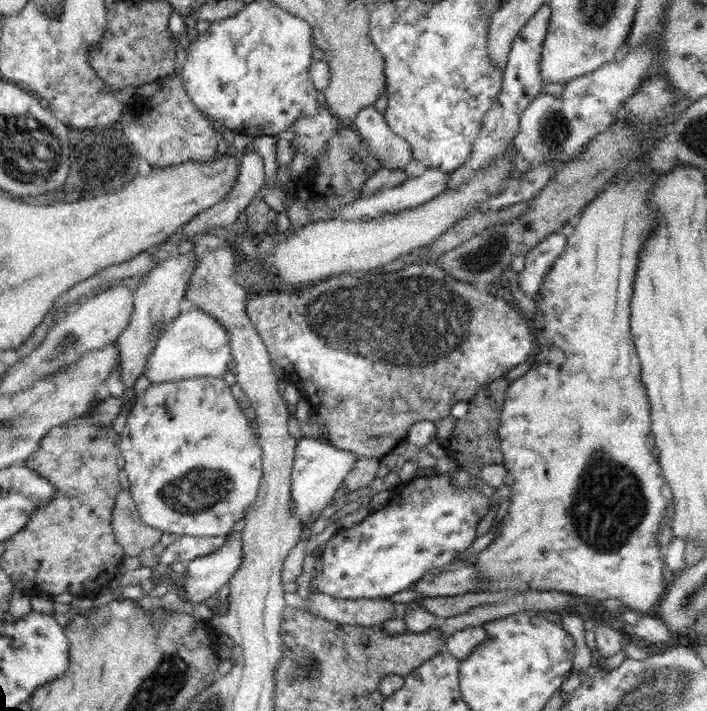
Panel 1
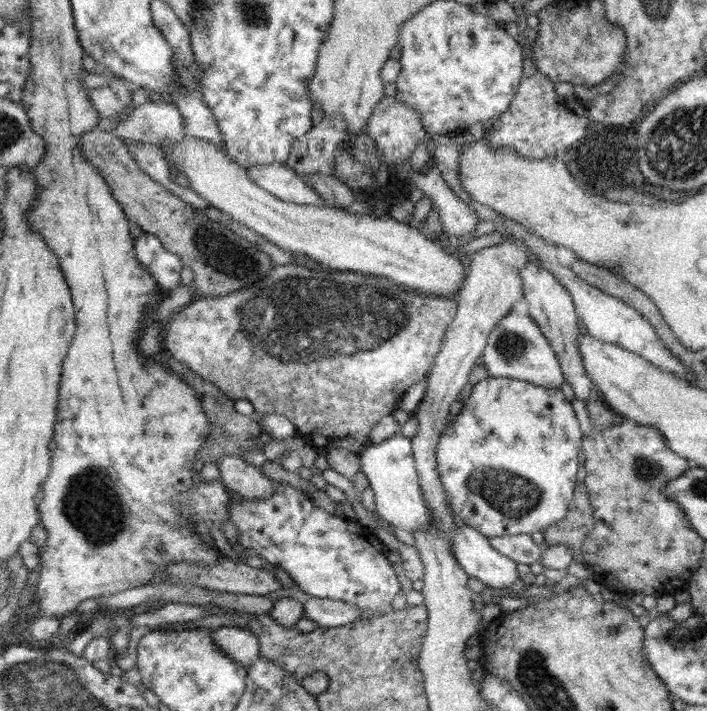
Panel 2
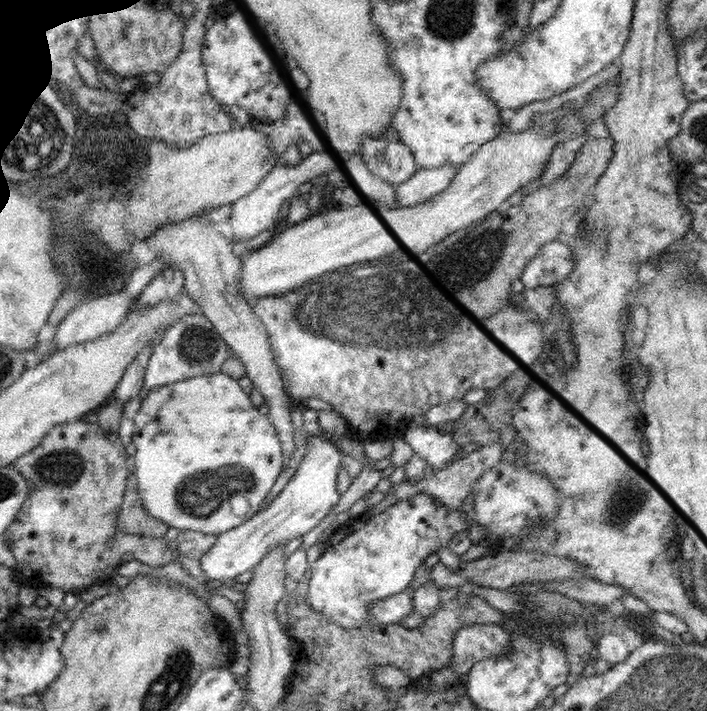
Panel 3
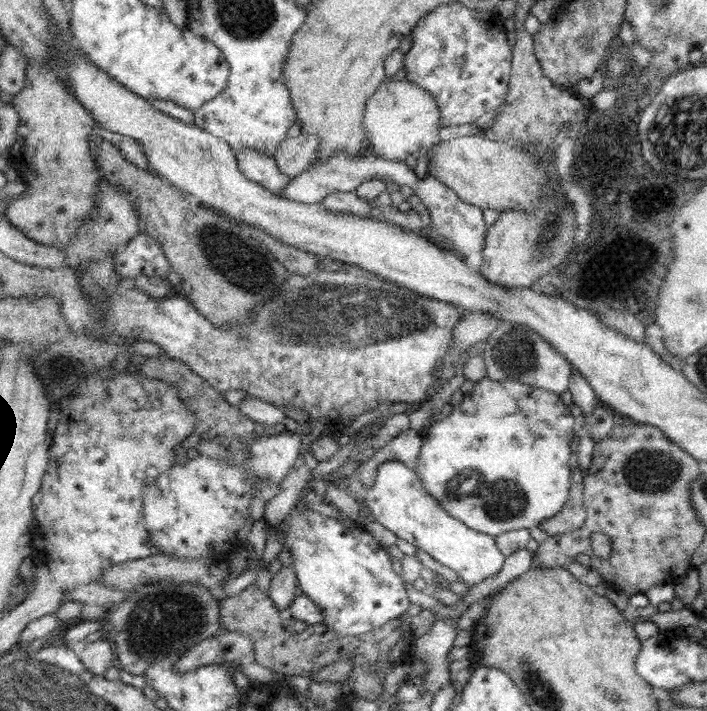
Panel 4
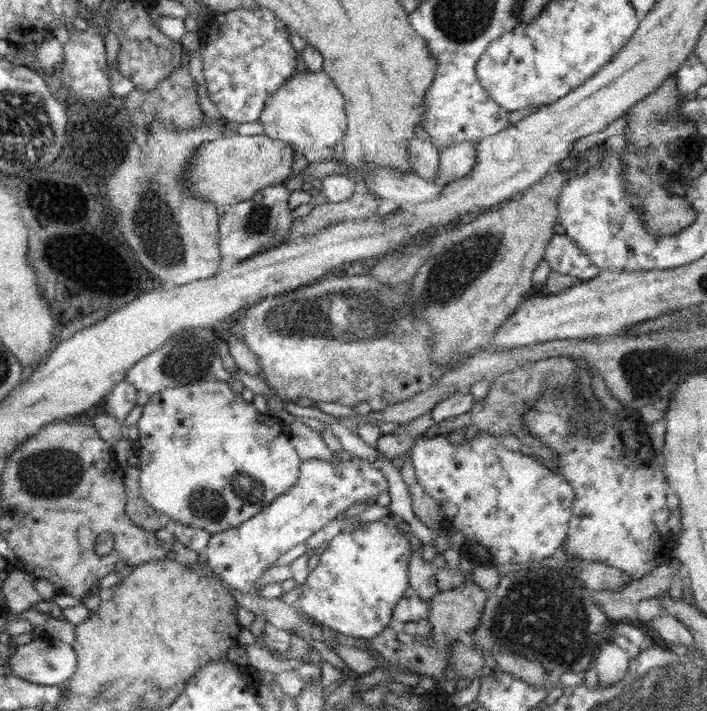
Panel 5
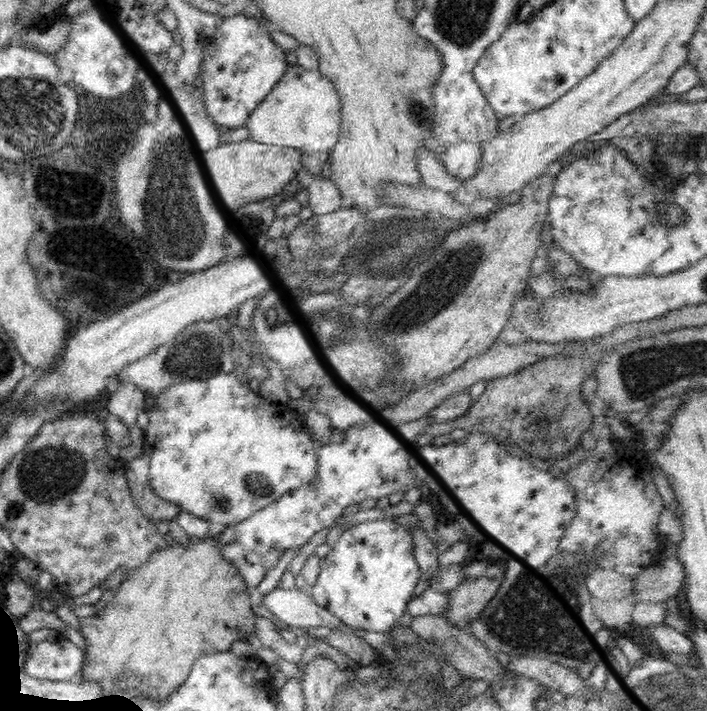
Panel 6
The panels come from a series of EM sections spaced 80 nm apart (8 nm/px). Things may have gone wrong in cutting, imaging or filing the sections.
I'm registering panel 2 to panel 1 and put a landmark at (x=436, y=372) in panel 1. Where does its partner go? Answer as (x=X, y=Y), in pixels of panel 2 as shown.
(x=270, y=372)

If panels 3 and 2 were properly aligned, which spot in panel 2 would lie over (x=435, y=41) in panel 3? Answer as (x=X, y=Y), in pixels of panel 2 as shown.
(x=264, y=35)

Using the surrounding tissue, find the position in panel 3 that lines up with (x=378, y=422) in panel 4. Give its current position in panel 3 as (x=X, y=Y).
(x=333, y=418)

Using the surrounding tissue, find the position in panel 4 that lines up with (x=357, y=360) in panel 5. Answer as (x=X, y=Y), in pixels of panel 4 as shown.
(x=349, y=360)

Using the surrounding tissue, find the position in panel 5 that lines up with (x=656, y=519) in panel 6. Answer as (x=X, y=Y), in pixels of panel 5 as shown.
(x=662, y=514)

